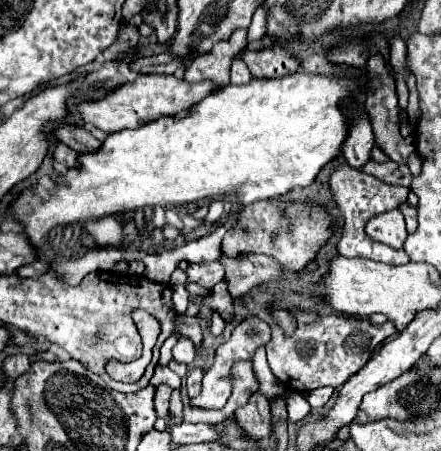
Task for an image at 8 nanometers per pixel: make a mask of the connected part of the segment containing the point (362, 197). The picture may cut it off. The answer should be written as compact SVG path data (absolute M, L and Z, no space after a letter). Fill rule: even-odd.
M347 163L337 166L331 176L329 176L329 190L333 192L333 200L339 208L339 212L343 214L343 234L341 240L337 242L337 250L343 256L349 258L369 258L375 262L385 262L385 264L407 264L409 258L405 252L397 252L395 248L383 244L383 242L375 242L373 238L369 238L365 234L365 224L383 212L389 212L393 208L399 206L399 202L404 202L407 199L409 189L402 186L389 187L385 182L350 167Z

